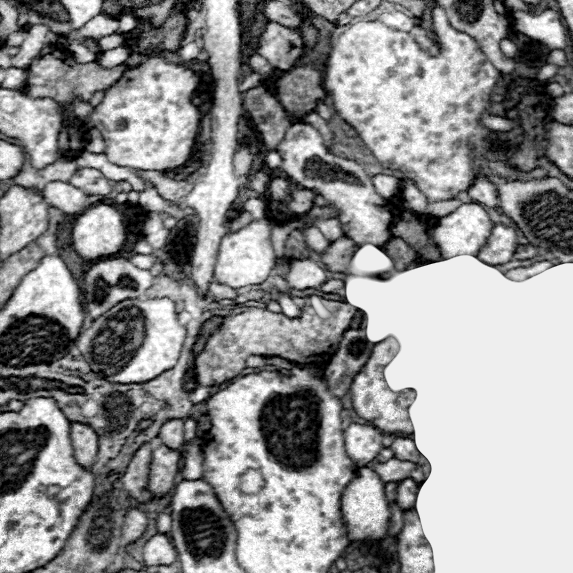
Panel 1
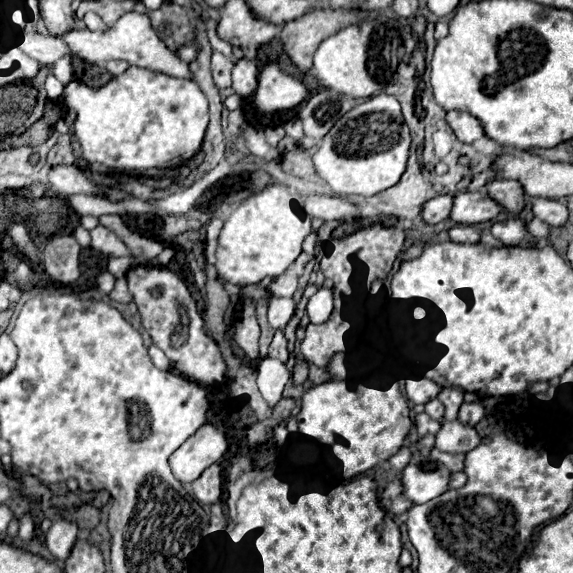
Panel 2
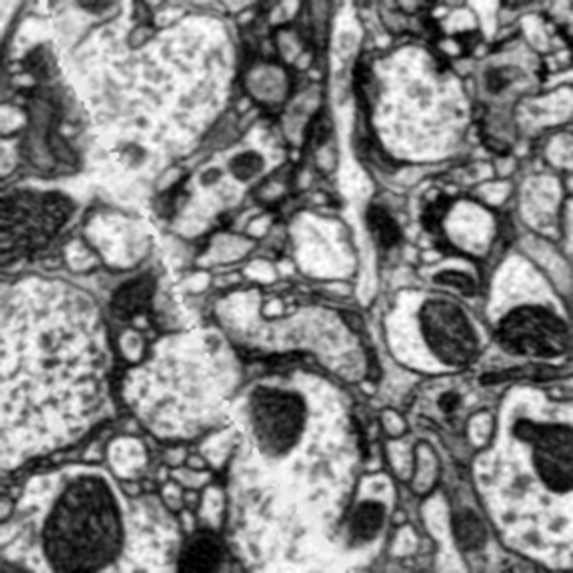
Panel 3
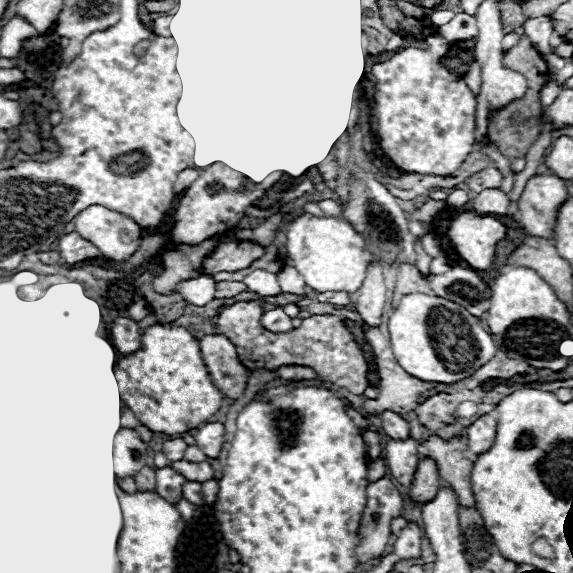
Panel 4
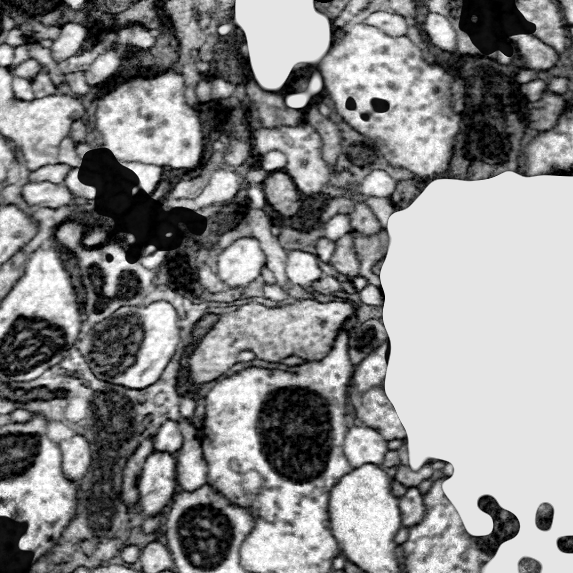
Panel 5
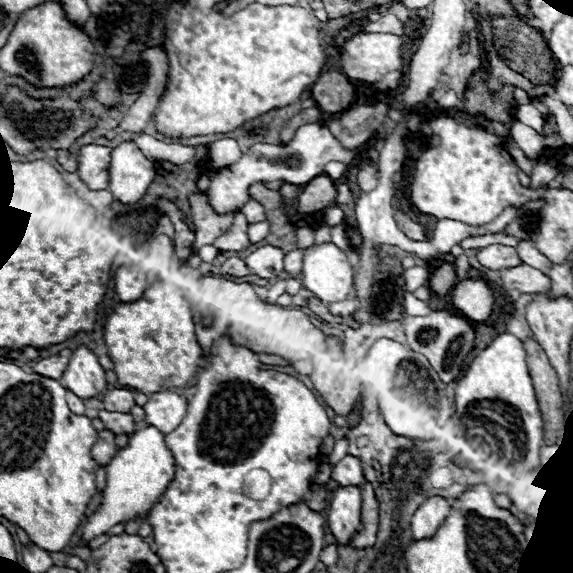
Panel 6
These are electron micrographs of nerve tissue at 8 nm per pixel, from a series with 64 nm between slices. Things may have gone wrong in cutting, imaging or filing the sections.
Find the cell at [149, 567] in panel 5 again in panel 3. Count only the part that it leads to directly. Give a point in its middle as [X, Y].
[404, 541]

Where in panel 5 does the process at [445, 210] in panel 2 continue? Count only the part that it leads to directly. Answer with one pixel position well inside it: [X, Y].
[168, 439]

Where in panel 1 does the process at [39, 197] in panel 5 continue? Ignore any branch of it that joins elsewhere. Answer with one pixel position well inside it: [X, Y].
[56, 194]

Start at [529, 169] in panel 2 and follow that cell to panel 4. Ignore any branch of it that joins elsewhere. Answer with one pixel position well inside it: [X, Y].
[441, 522]

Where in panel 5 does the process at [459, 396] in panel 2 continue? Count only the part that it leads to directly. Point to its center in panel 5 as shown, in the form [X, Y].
[411, 476]

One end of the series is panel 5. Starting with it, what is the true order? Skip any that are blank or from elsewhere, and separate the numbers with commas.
5, 6, 1, 3, 4, 2

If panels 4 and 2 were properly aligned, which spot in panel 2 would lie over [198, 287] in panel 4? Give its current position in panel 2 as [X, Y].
[270, 373]

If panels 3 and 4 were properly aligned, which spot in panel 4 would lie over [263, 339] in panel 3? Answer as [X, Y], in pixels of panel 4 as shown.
[268, 347]

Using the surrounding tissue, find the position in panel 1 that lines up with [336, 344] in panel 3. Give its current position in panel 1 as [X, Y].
[231, 352]

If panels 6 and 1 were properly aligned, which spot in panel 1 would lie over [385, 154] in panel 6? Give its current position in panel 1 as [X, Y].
[232, 128]

